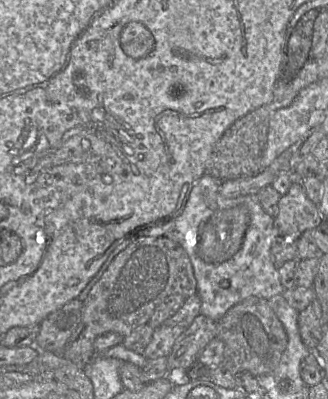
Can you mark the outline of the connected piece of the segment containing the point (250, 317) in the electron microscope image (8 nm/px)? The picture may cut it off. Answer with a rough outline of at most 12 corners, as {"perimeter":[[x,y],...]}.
{"perimeter":[[265,298],[217,322],[234,376],[270,374],[288,344]]}

